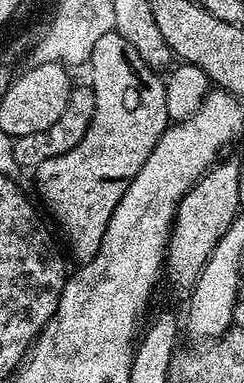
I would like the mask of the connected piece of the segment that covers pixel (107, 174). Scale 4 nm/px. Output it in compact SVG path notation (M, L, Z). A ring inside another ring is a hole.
M111 30L105 33L103 37L98 38L97 45L94 46L92 51L89 69L91 69L89 86L95 95L95 108L89 129L85 129L85 137L81 137L81 141L77 141L77 145L73 145L73 149L69 149L69 153L61 153L59 157L49 157L49 161L41 161L41 165L34 168L33 171L35 187L39 190L40 197L43 198L44 204L42 203L42 206L44 208L47 206L51 210L52 217L63 226L63 231L67 234L68 241L71 242L71 255L76 259L76 264L79 265L89 262L97 253L97 249L101 249L101 237L105 237L105 229L109 225L109 217L113 217L113 209L117 209L117 201L121 201L121 197L125 197L125 189L129 189L133 177L137 177L141 165L145 165L149 153L153 153L153 145L157 145L157 141L169 126L167 110L165 109L164 80L155 76L158 75L156 68L145 65L145 61L141 61L141 53L137 53L137 49L133 49L133 45L129 45L129 41L125 41L125 37L121 37L117 32Z

